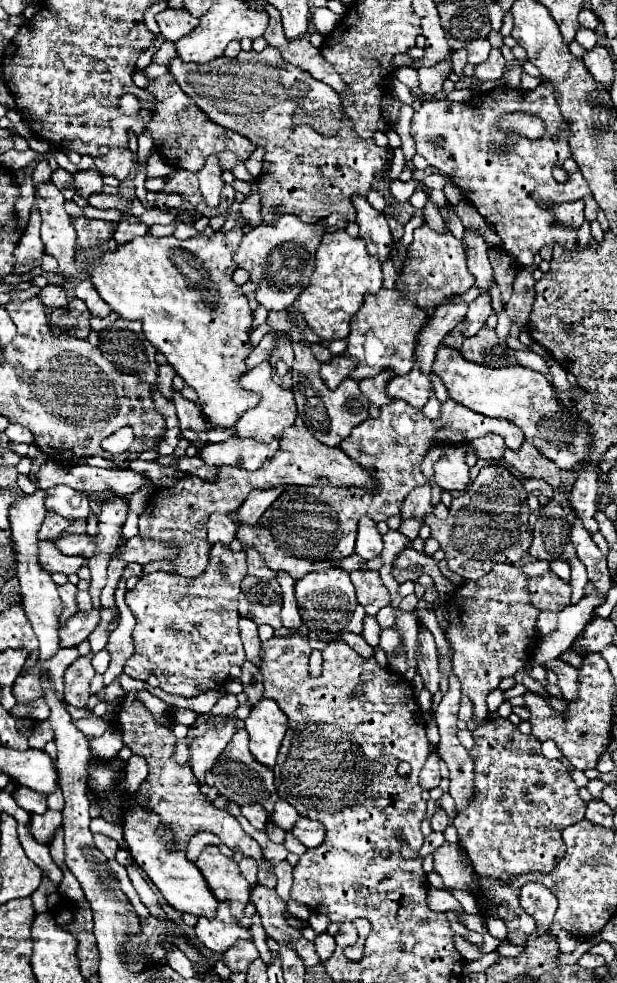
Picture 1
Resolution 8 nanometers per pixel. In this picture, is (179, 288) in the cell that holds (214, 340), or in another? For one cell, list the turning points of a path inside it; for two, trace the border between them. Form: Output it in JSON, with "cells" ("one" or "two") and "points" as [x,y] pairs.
{"cells":"one","points":[[193,318]]}

